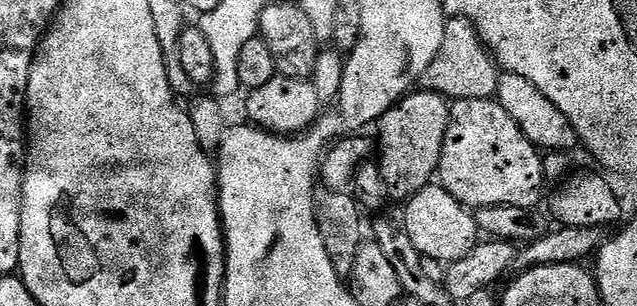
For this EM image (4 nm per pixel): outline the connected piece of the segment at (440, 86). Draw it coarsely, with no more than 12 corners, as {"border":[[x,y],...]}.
{"border":[[450,17],[420,85],[491,100],[500,66],[476,27]]}

